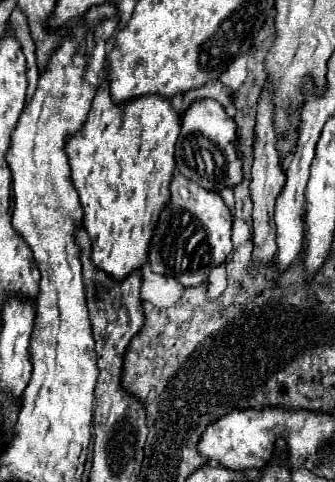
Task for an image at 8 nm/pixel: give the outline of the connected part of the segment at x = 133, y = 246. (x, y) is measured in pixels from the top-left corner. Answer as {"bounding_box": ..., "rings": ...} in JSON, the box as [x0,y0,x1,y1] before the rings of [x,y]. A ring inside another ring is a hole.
{"bounding_box":[67,80,179,280],"rings":[[[107,80],[97,88],[87,122],[79,134],[67,140],[67,156],[71,182],[79,194],[83,208],[83,228],[91,238],[91,262],[115,280],[125,280],[131,270],[141,270],[147,262],[149,242],[157,226],[161,210],[169,202],[169,184],[175,170],[175,142],[179,136],[179,116],[173,112],[171,100],[159,96],[141,96],[125,106],[111,102]]]}

